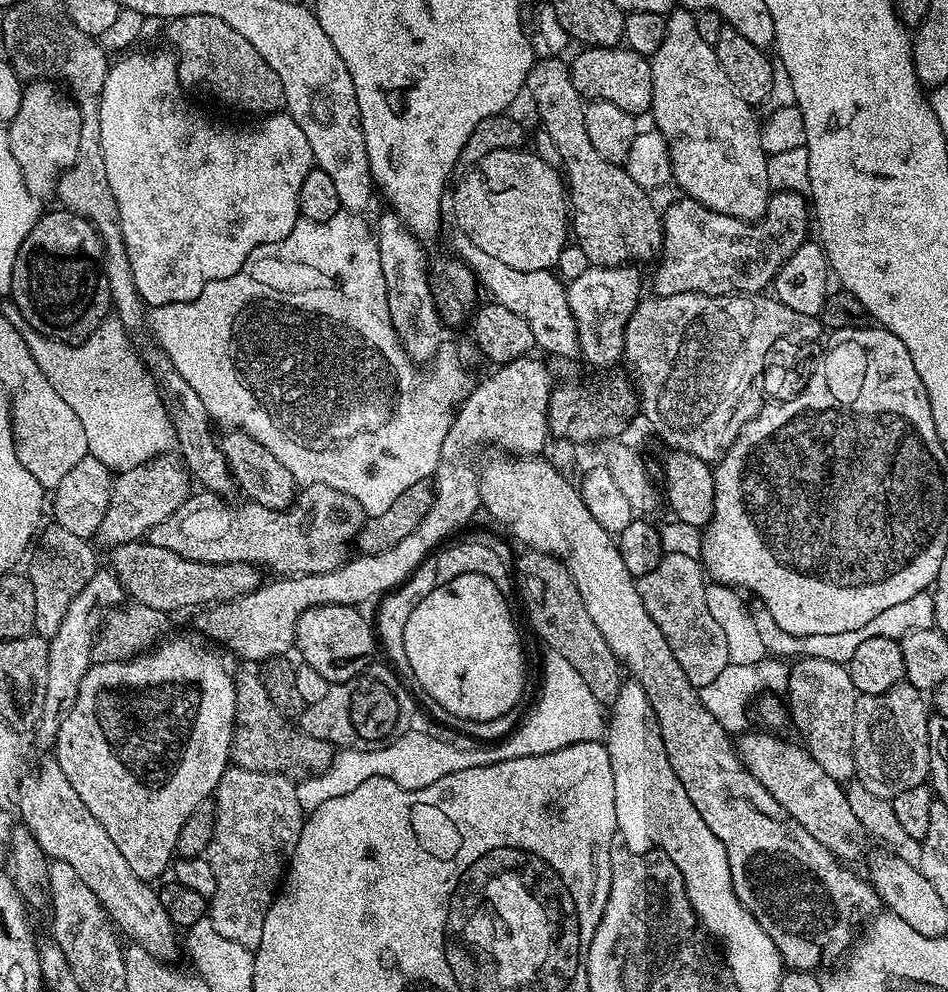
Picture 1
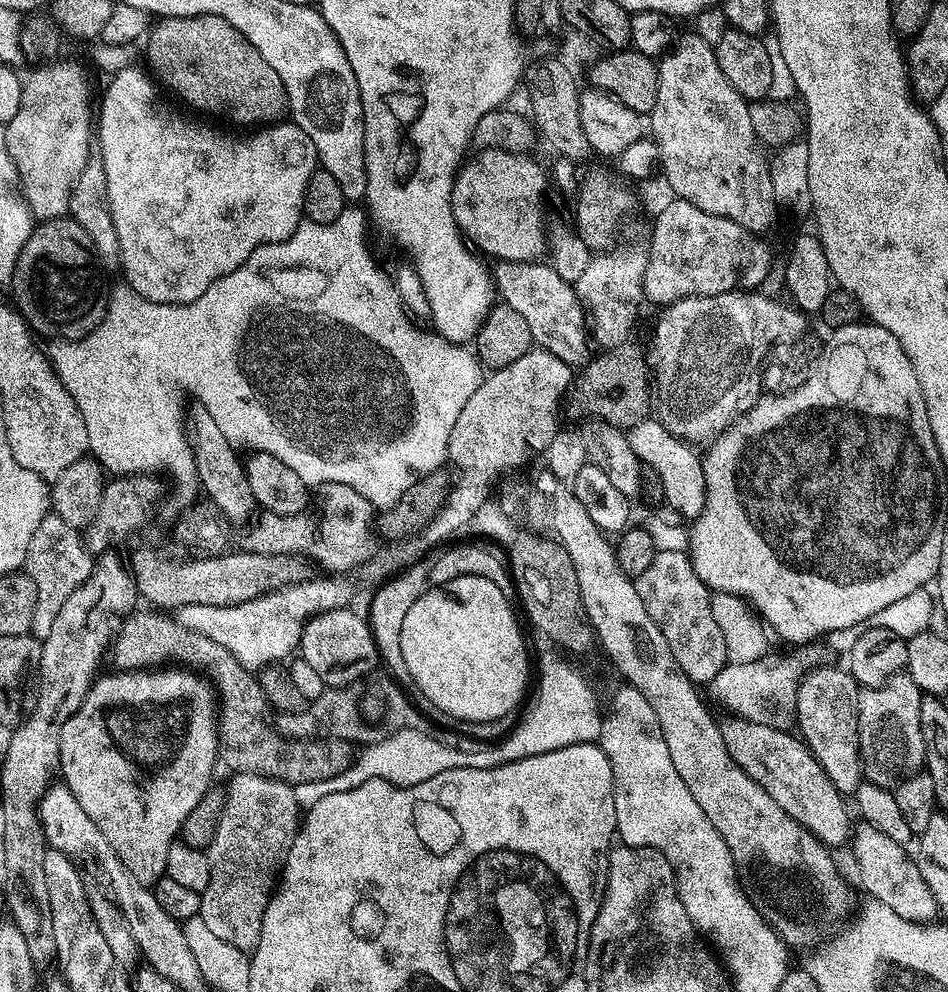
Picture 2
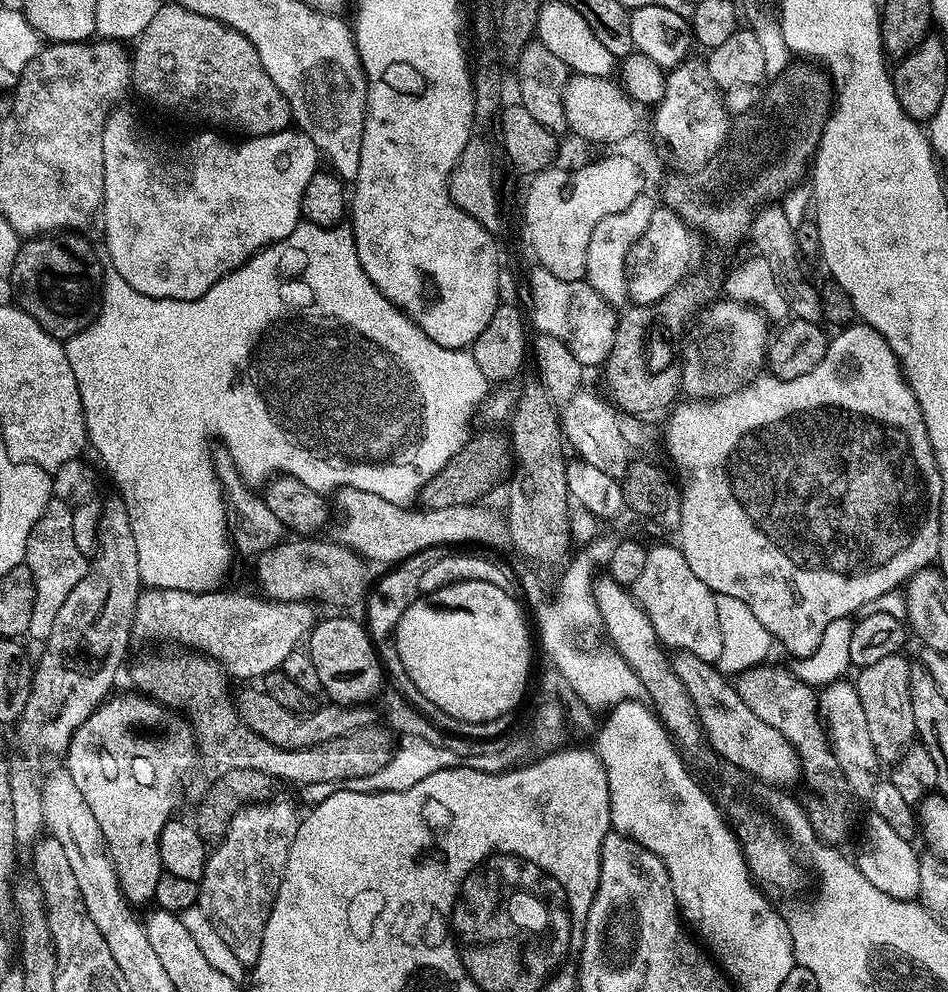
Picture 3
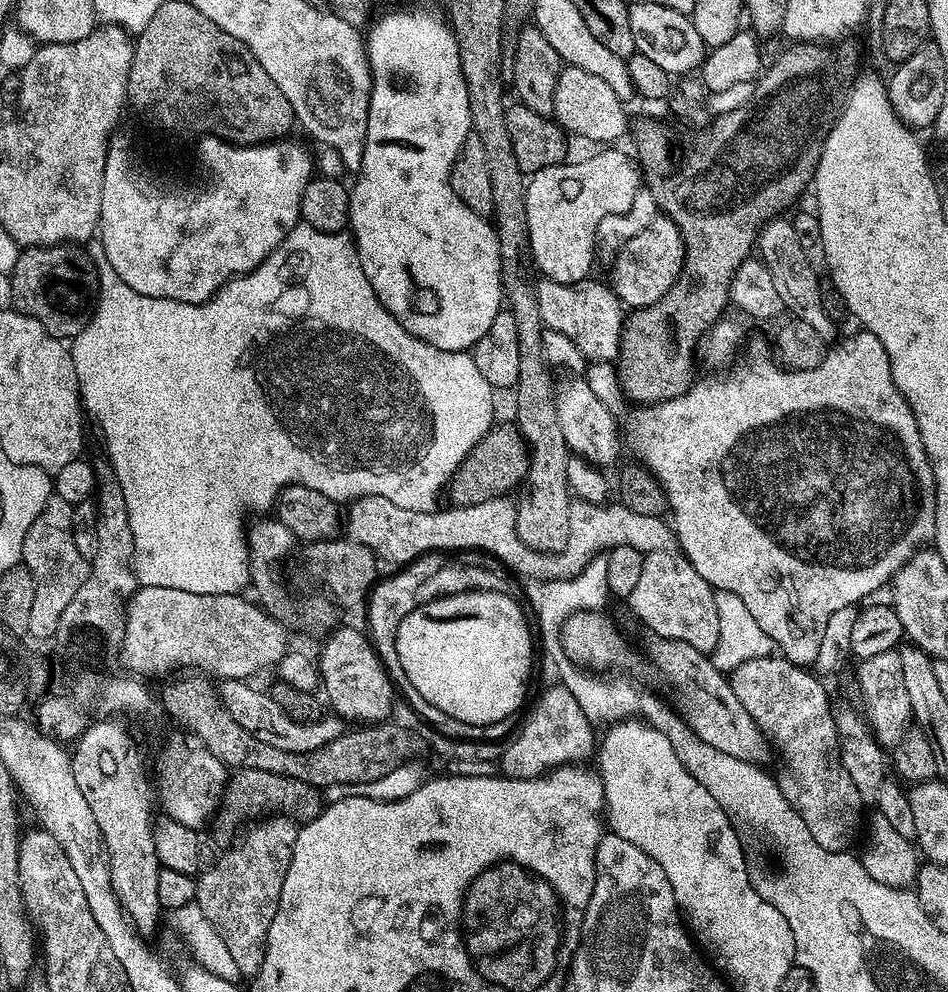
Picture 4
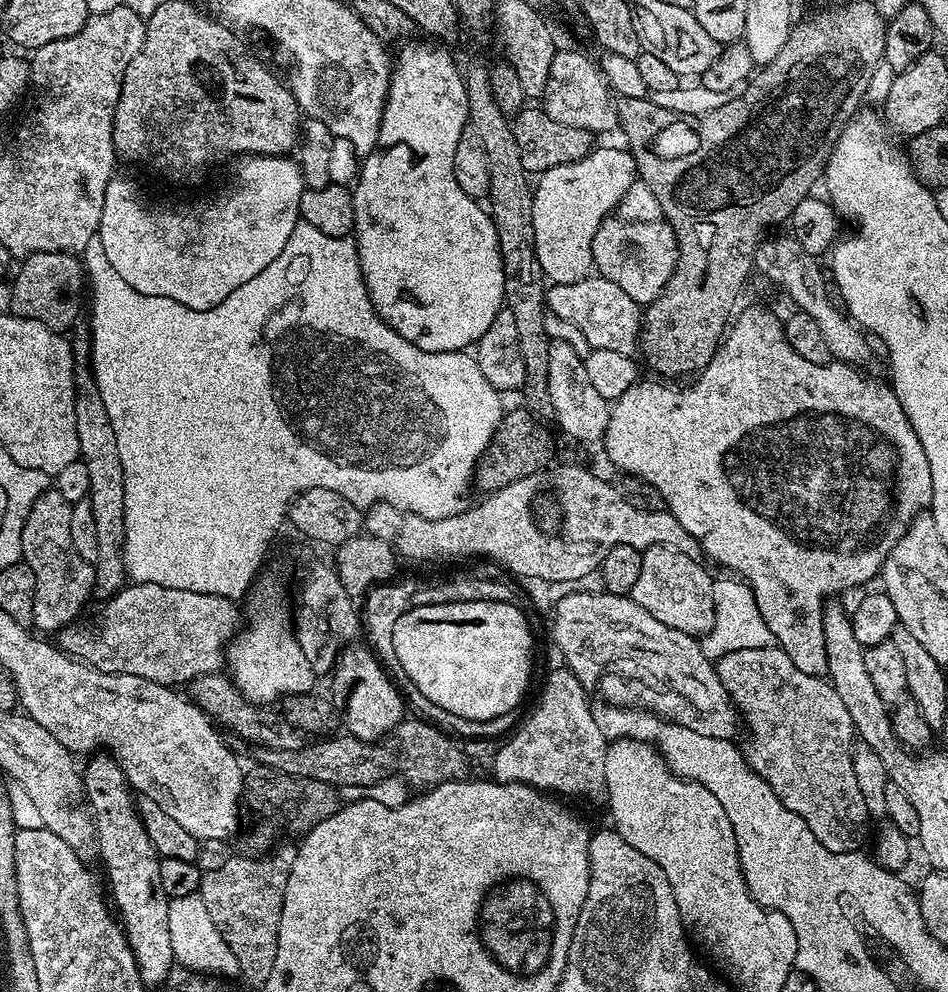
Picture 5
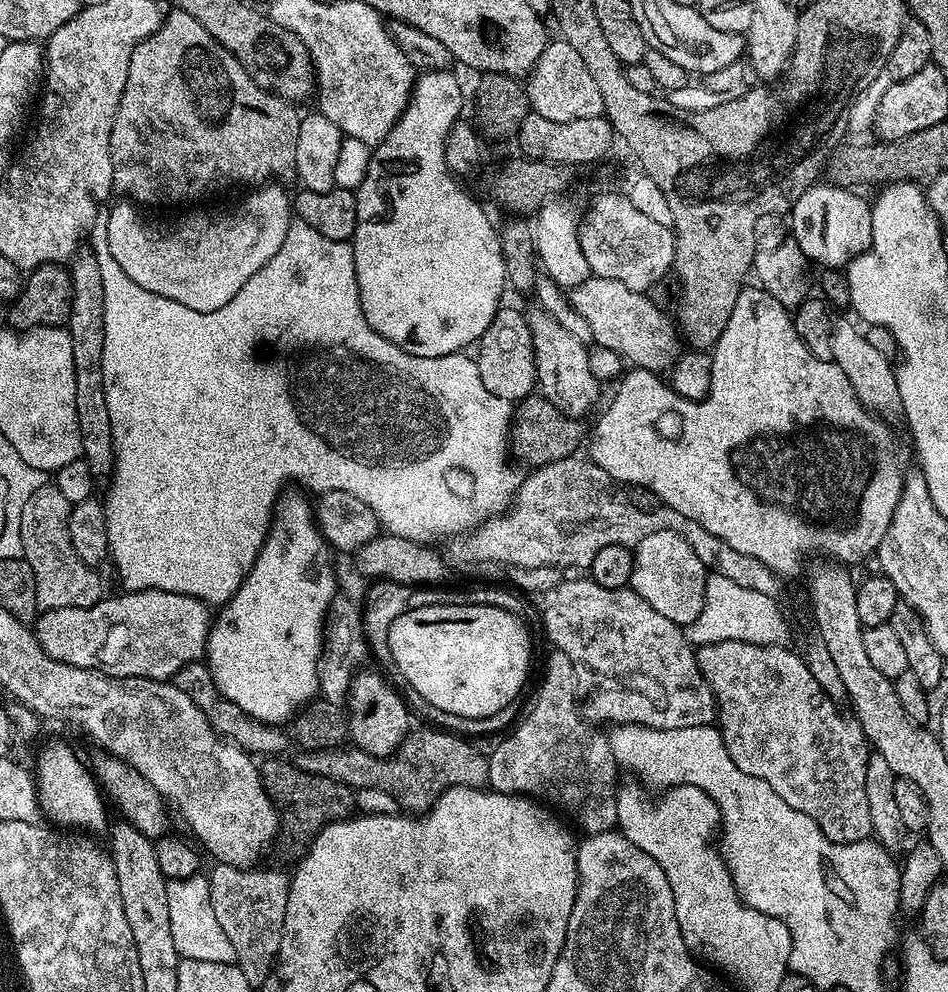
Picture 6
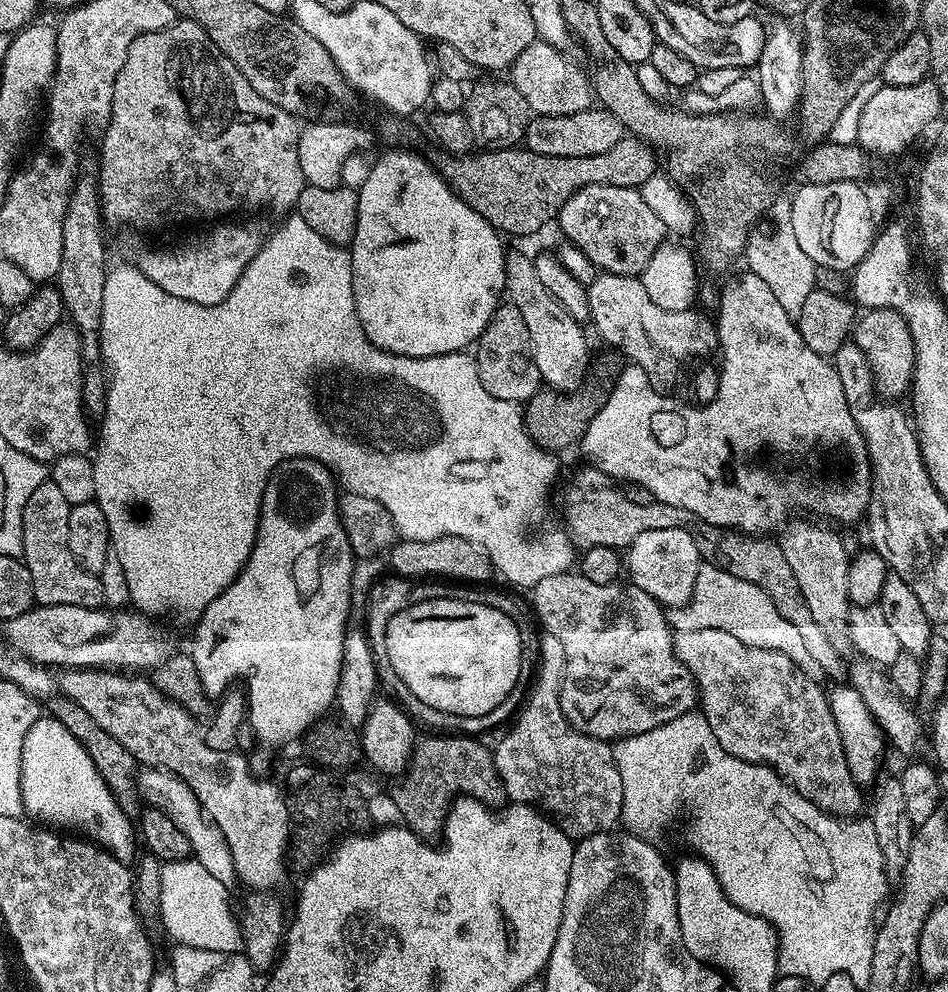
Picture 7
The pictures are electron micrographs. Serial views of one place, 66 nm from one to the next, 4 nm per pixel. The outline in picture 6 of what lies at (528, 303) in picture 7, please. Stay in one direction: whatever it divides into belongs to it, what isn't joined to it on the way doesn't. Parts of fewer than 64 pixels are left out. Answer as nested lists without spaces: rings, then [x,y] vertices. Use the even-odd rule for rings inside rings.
[[[539,306],[527,313],[532,348],[536,351],[536,383],[539,391],[568,417],[583,418],[596,400],[596,376],[592,373],[592,360],[586,344],[570,334]]]

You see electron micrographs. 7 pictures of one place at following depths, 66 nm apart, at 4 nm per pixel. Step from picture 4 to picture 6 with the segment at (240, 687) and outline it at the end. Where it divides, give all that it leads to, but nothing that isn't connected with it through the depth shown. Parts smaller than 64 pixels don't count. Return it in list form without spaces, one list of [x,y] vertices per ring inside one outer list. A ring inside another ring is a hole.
[[[197,662],[182,666],[182,670],[178,670],[174,682],[178,686],[178,690],[182,690],[182,694],[186,694],[186,698],[190,698],[190,702],[194,702],[194,706],[198,706],[198,710],[202,710],[206,714],[206,718],[212,723],[212,728],[219,732],[223,739],[239,744],[240,749],[247,752],[249,756],[276,758],[281,755],[279,752],[287,750],[288,740],[290,744],[289,733],[283,727],[264,724],[260,720],[246,715],[234,701],[227,700],[218,690],[207,663]]]

